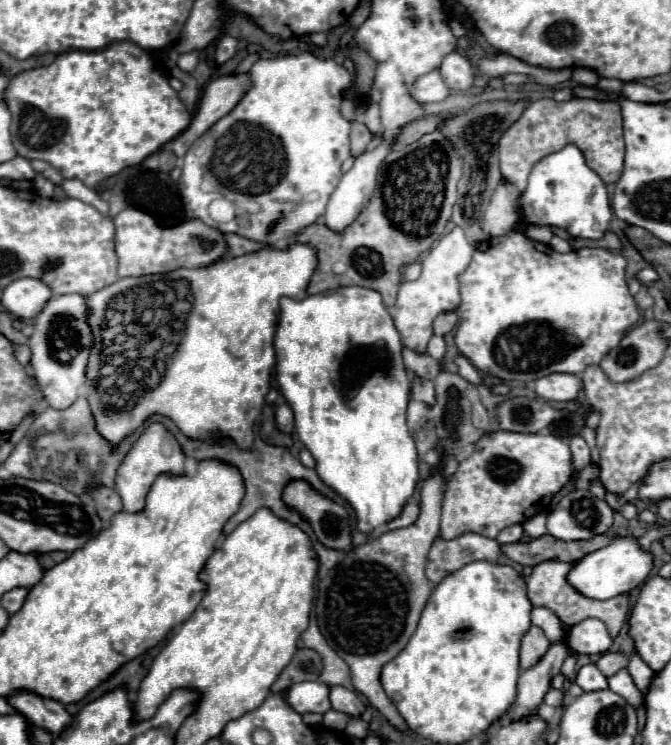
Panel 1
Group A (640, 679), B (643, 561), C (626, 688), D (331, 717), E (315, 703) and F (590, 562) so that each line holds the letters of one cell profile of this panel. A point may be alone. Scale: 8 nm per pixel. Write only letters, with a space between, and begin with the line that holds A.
A
B F
C
D
E

